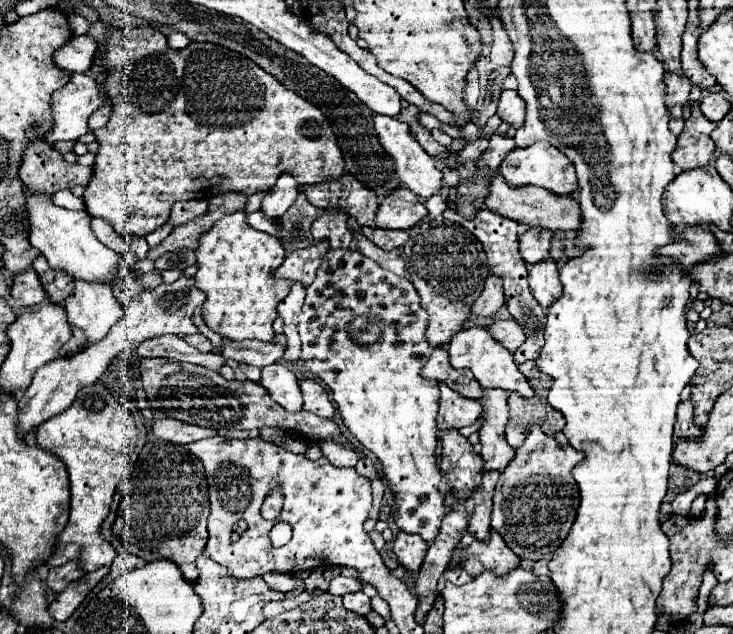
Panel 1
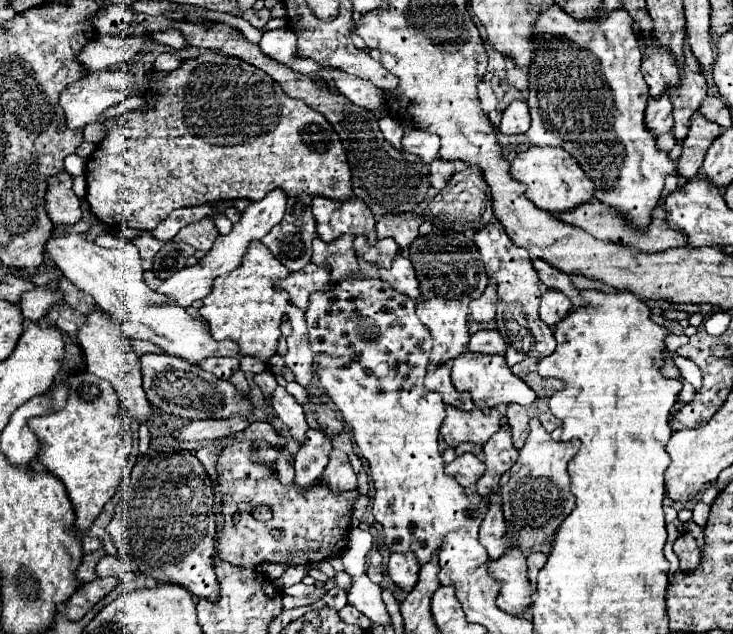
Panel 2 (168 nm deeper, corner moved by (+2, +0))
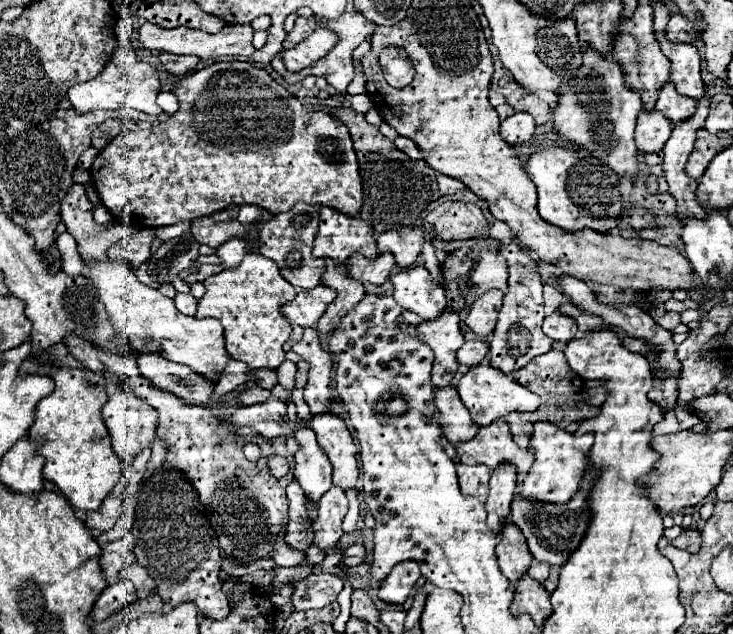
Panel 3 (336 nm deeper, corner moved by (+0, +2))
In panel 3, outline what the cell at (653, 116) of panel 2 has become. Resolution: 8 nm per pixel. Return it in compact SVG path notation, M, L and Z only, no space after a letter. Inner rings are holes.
M640 112L638 114L638 122L636 122L636 148L642 154L650 154L650 152L660 152L666 144L666 140L672 134L672 126L670 122L654 112Z

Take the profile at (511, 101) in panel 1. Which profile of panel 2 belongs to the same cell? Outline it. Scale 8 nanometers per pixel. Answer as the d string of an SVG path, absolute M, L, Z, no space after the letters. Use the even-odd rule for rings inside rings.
M514 100L504 110L498 130L504 134L524 134L528 130L528 126L530 126L530 114L528 114L526 102Z

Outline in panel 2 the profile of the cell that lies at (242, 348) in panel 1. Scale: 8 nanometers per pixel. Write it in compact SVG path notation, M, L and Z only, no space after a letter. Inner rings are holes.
M60 232L52 234L46 240L44 252L76 288L90 294L100 308L104 308L114 320L124 324L124 336L150 340L158 344L166 354L184 358L192 364L198 364L208 356L240 358L240 346L236 342L214 340L208 332L208 326L192 318L184 308L170 306L166 298L160 298L158 292L148 288L142 278L144 268L134 244L124 242L122 248L100 248L82 232Z

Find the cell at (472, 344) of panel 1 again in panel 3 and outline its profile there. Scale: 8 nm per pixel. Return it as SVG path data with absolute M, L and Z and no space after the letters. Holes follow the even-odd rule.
M478 364L478 366L470 368L458 384L458 394L460 394L460 400L464 402L464 406L470 410L472 422L478 426L490 426L494 420L498 420L510 412L534 412L540 406L540 396L536 396L528 388L520 386L508 374L498 372L496 368L490 368L488 364Z

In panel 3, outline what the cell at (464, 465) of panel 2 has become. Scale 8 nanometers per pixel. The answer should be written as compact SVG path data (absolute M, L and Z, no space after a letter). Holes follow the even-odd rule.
M458 464L456 470L458 470L458 480L460 480L462 494L464 496L474 496L480 502L486 502L490 468L486 468L486 466L466 466L466 464Z

